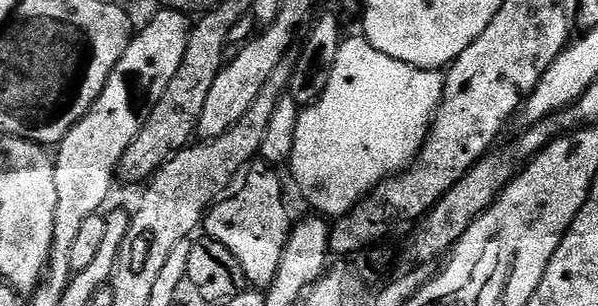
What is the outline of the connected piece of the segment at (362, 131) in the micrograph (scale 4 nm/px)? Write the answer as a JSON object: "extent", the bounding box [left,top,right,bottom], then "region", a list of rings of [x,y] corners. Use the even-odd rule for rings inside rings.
{"extent":[289,36,444,219],"region":[[[362,36],[344,37],[337,52],[337,60],[333,64],[333,72],[329,76],[329,84],[325,84],[325,92],[315,101],[314,106],[304,106],[300,109],[297,120],[297,136],[293,136],[293,152],[289,169],[291,169],[292,176],[295,177],[296,184],[299,185],[300,192],[307,197],[308,204],[315,209],[312,211],[334,219],[342,218],[357,203],[362,202],[379,183],[410,167],[423,148],[423,141],[427,139],[427,131],[431,129],[431,119],[434,118],[443,99],[443,79],[444,75],[439,70],[423,70],[419,66],[410,66],[401,60],[395,60],[393,56],[385,56],[385,52],[377,52],[377,48],[373,48],[373,44],[369,44],[367,39]]]}

